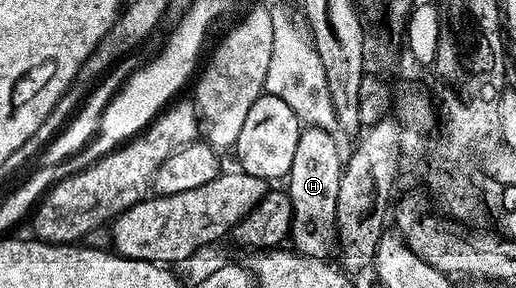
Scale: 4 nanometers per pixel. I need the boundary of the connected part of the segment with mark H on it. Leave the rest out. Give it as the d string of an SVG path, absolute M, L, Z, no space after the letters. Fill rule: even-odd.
M302 127L299 146L295 146L295 159L291 161L287 177L293 211L289 240L302 256L328 261L332 252L334 255L338 251L335 206L339 206L342 167L343 154L337 145L337 136L322 128Z

